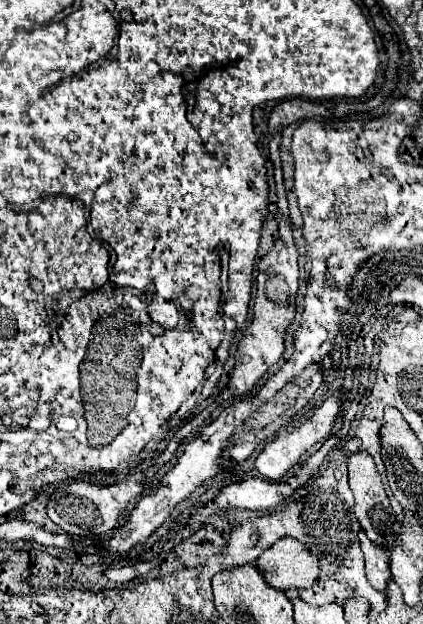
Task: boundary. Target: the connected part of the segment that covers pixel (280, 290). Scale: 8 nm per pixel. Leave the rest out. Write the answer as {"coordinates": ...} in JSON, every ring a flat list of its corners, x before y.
{"coordinates":[[280,136,272,138,272,148,270,148,270,160,274,164,274,182,276,182,276,194,278,194,278,212,280,212,280,222,278,222,278,240,268,250,260,262,258,262,258,276,256,276,256,298,252,306,252,322,244,330,242,340,238,342,238,350,234,354,236,364,230,374,230,388,234,394,248,394,256,382,268,372,268,364,276,364,282,354,284,354,284,332,292,324,296,316,296,292,298,292,298,252,294,246,294,238,288,226,288,200,286,200,286,190,282,184,282,168,280,168,280,156,278,156,278,142]]}

